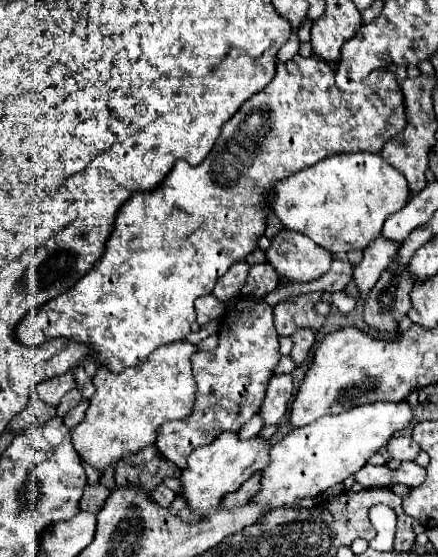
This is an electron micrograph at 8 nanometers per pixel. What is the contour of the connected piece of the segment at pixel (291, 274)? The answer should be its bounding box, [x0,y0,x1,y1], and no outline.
[265,229,333,283]

